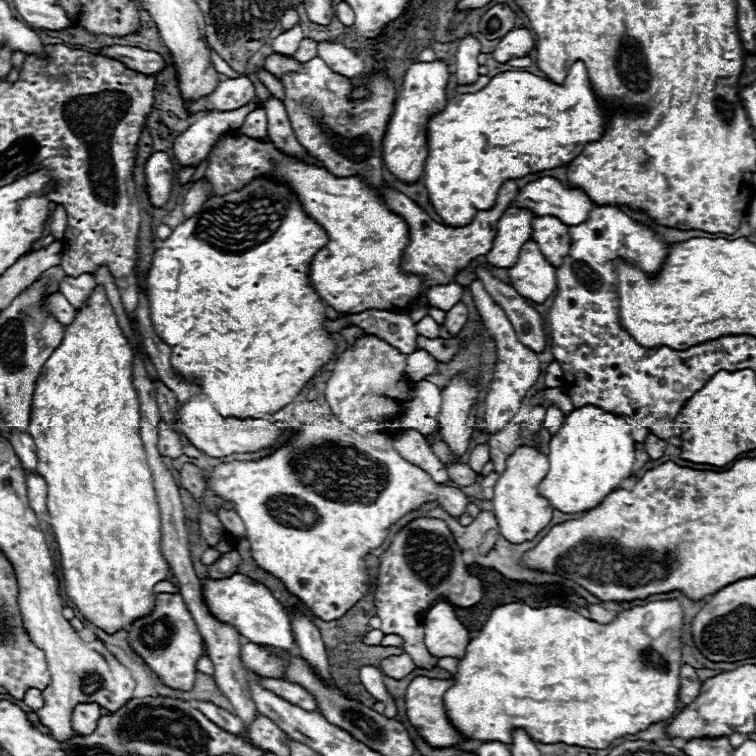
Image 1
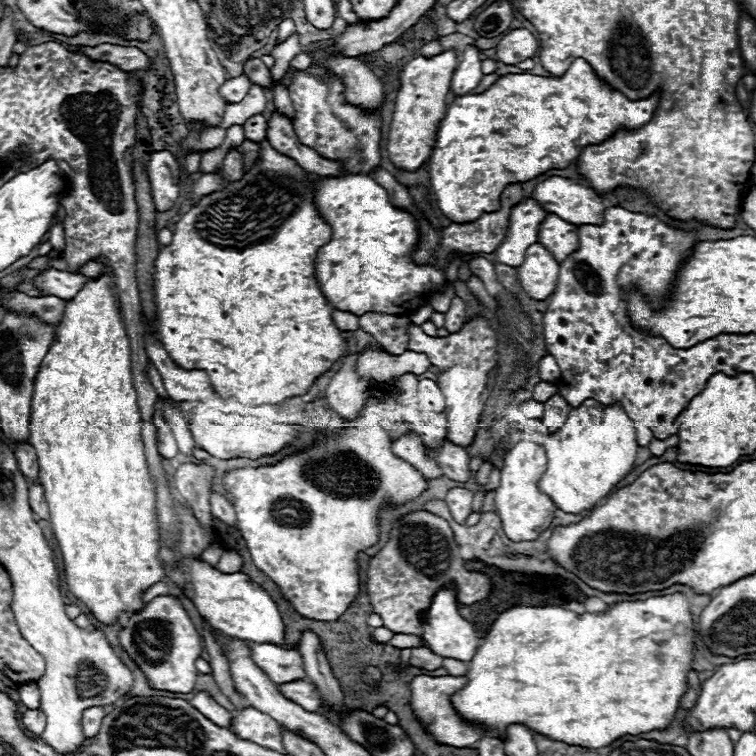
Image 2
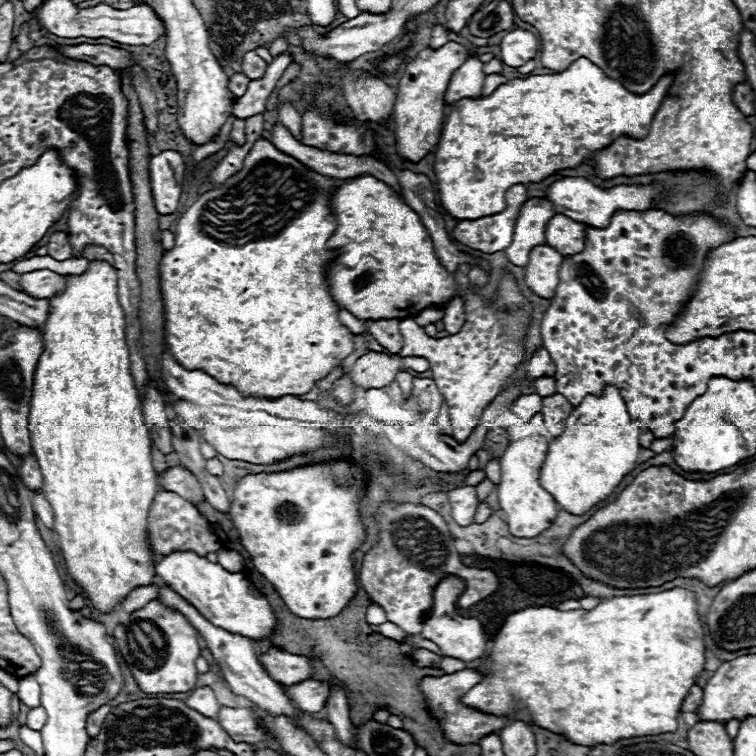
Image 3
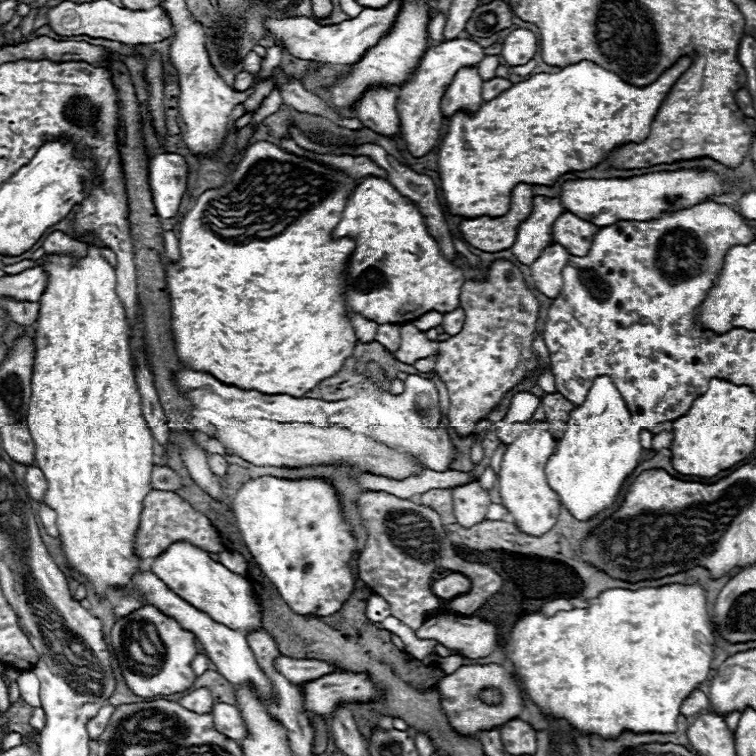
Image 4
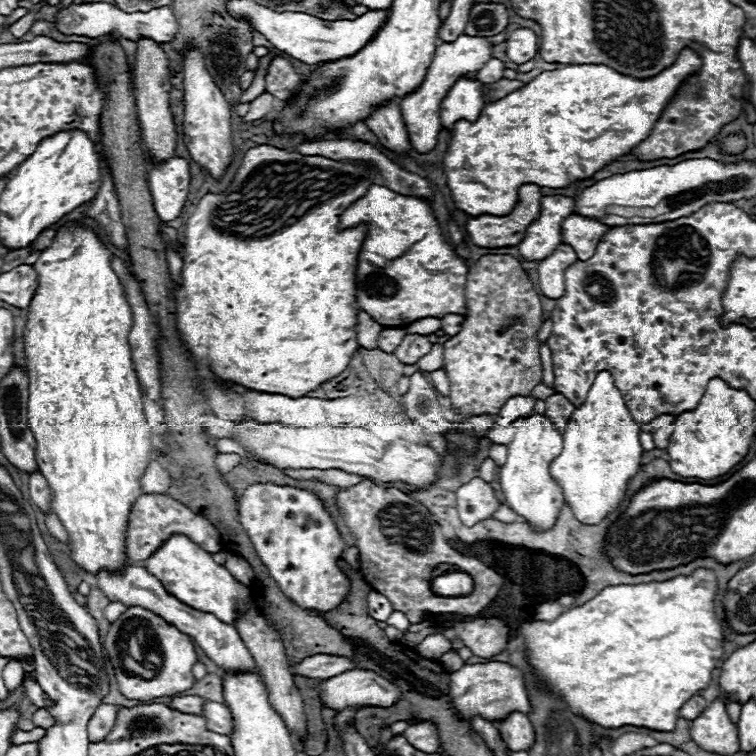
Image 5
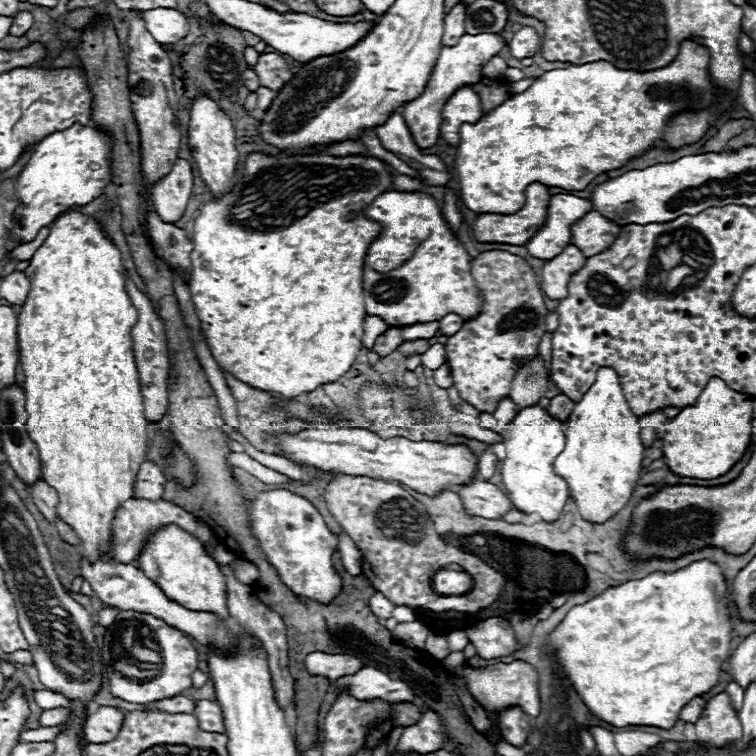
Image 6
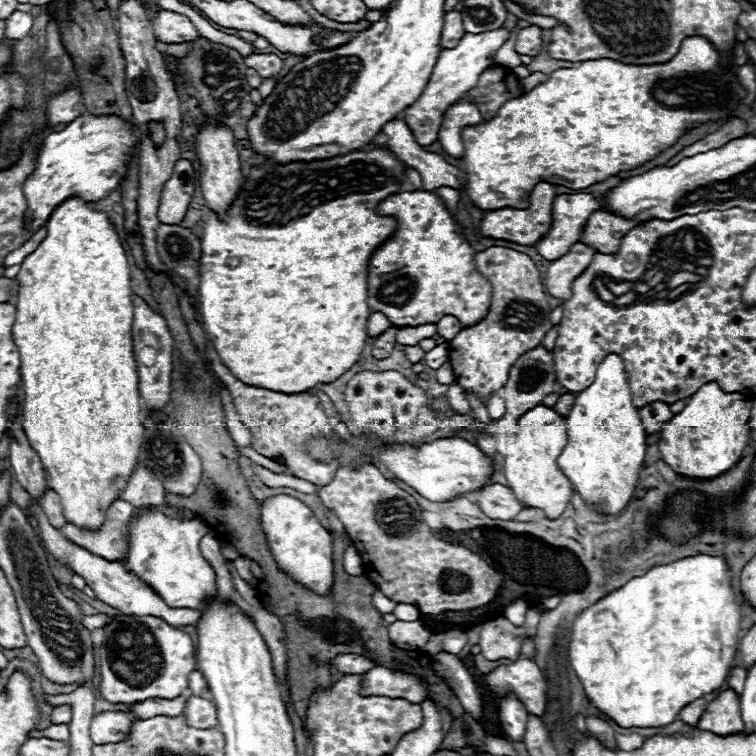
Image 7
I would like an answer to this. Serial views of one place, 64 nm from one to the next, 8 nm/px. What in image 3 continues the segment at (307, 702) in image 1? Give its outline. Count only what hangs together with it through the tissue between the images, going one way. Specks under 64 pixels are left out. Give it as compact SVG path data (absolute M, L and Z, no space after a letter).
M304 680L288 686L286 690L288 690L288 696L294 700L294 704L308 714L320 712L328 696L328 686L318 680Z

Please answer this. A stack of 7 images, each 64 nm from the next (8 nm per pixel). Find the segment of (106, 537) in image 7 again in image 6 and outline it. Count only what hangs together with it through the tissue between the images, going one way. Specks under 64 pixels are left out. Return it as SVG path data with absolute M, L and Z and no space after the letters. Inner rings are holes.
M132 498L132 500L124 502L124 504L120 506L120 510L116 512L116 520L114 520L114 526L112 526L114 548L112 548L110 558L116 560L116 562L122 562L122 564L136 562L136 560L140 558L140 552L142 552L144 544L148 542L150 534L152 534L154 530L158 530L160 526L168 526L168 524L176 524L176 526L184 528L186 532L194 534L196 538L200 538L200 542L202 542L204 546L206 546L208 542L212 542L212 538L214 538L212 528L210 528L204 520L196 518L194 514L190 514L190 512L186 512L184 508L176 506L174 502L168 502L168 500L164 500L164 498L160 498L160 500L136 500L136 498ZM60 518L54 520L54 526L56 526L56 530L58 530L58 536L60 536L64 542L68 542L68 544L76 544L76 542L80 542L80 540L76 538L74 530L72 530L68 524L64 524Z

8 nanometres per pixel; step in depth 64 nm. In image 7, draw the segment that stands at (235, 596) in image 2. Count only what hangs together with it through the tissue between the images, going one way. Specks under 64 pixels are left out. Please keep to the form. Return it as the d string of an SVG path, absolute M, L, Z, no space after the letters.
M144 510L136 520L132 520L130 552L124 566L152 586L168 606L200 610L216 596L214 568L206 562L206 558L202 558L200 552L200 540L208 532L210 526L200 518L180 522L164 516L162 512Z

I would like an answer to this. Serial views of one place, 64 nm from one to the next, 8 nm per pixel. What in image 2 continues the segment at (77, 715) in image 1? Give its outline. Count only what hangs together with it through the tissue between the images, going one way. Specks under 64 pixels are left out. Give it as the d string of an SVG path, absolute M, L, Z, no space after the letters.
M92 706L82 712L82 732L86 738L98 734L98 728L100 728L100 722L104 716L106 716L106 712L102 706Z

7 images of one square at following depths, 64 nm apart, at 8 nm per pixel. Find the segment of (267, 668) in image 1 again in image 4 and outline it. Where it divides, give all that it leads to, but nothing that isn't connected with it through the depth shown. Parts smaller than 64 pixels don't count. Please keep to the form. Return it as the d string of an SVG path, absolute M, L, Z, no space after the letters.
M278 654L278 658L274 660L274 668L288 678L294 684L300 682L308 682L308 680L316 680L324 674L332 674L334 668L328 666L322 660L314 660L314 658L288 658L284 654Z

